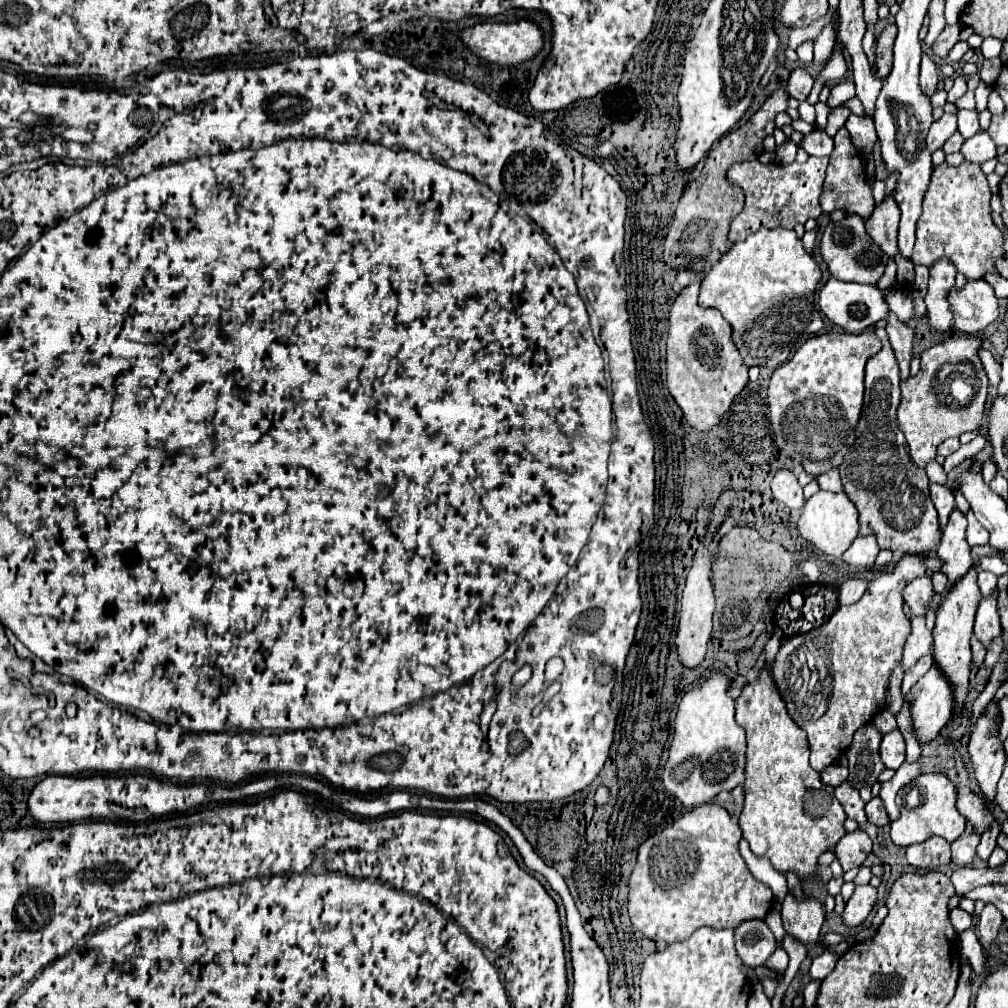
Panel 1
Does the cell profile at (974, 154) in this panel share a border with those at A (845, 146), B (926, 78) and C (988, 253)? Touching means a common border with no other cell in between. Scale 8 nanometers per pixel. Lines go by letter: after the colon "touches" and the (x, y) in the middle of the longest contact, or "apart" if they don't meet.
A: apart
B: apart
C: touches (972, 162)

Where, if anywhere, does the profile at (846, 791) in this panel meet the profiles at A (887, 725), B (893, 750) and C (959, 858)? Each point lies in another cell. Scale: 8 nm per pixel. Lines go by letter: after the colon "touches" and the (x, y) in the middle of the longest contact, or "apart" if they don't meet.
A: apart
B: apart
C: apart

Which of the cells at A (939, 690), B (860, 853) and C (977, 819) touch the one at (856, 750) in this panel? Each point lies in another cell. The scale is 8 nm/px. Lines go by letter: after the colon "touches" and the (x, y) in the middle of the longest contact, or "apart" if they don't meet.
A: apart
B: apart
C: apart

